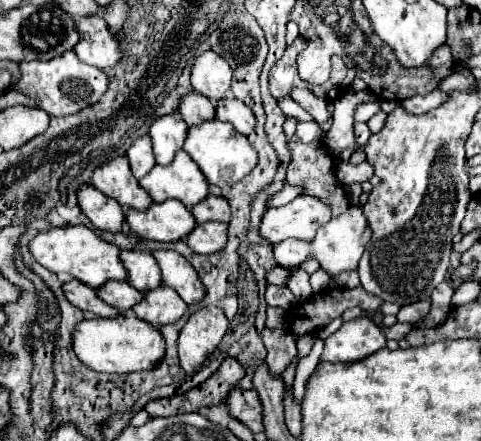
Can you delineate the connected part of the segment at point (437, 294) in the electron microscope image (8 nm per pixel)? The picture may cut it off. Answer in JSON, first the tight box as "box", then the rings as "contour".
{"box":[420,282,454,328],"contour":[[[442,282],[434,288],[432,292],[432,310],[430,314],[420,322],[420,326],[426,328],[434,328],[438,324],[442,324],[442,320],[446,320],[448,312],[450,312],[450,298],[454,294],[454,288],[450,286],[450,282]]]}

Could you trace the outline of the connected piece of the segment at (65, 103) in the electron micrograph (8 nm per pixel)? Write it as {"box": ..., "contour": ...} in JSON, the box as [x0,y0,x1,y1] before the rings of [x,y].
{"box":[14,50,108,118],"contour":[[[74,50],[64,52],[64,56],[46,60],[46,62],[40,62],[40,60],[38,62],[22,62],[20,70],[22,70],[22,78],[14,84],[14,88],[26,92],[30,98],[36,98],[40,108],[56,118],[76,114],[82,108],[96,104],[108,88],[106,72],[78,60]]]}

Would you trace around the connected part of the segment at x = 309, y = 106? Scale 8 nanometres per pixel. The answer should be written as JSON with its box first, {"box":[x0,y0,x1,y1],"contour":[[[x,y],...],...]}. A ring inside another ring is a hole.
{"box":[292,88,330,124],"contour":[[[296,88],[296,90],[292,92],[292,98],[294,98],[294,100],[296,100],[296,102],[306,110],[306,112],[310,112],[318,124],[324,124],[324,122],[328,122],[328,120],[330,120],[328,104],[326,104],[324,100],[316,98],[310,90]]]}

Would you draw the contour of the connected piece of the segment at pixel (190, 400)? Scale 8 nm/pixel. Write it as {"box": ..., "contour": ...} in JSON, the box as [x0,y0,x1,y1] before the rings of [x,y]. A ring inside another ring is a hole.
{"box":[146,356,246,418],"contour":[[[226,356],[226,360],[220,364],[220,368],[200,386],[188,390],[186,394],[176,394],[172,398],[162,398],[146,404],[146,412],[152,418],[158,416],[176,416],[176,414],[188,414],[198,412],[200,408],[222,404],[226,396],[230,394],[230,388],[238,386],[238,382],[246,376],[246,368],[238,362],[234,356]]]}

